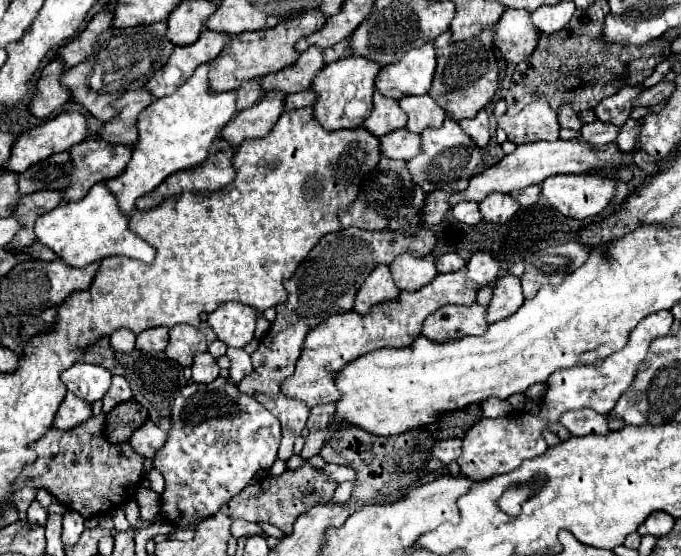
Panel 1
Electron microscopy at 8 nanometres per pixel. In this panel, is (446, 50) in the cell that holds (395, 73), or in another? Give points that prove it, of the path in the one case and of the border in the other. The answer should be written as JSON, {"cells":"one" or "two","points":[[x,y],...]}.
{"cells":"two","points":[[428,94],[436,70],[436,50],[435,45],[433,43]]}

